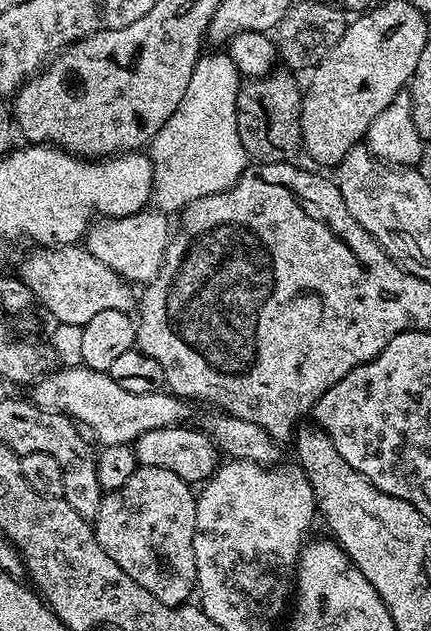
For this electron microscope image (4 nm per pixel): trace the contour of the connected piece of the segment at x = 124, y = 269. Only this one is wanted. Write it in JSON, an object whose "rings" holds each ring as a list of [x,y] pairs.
{"rings":[[[157,210],[133,212],[130,216],[98,218],[87,228],[84,246],[92,254],[92,258],[100,258],[100,262],[104,262],[108,270],[112,270],[123,280],[145,286],[156,279],[162,262],[166,259],[166,248],[170,245],[172,235],[170,220],[167,213]]]}

